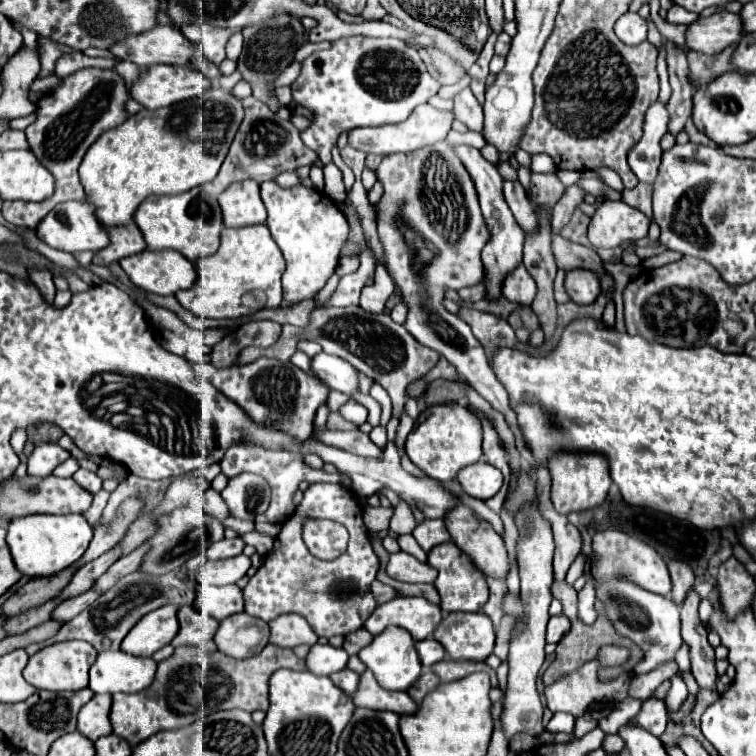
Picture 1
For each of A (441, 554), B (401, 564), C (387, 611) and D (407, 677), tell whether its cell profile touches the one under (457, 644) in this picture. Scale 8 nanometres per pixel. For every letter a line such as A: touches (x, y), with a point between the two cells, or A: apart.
A: touches (462, 611)
B: apart
C: touches (437, 625)
D: apart

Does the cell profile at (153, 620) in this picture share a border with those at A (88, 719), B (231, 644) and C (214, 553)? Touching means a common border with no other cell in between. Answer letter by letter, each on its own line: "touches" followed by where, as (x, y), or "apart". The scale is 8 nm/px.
A: apart
B: apart
C: apart

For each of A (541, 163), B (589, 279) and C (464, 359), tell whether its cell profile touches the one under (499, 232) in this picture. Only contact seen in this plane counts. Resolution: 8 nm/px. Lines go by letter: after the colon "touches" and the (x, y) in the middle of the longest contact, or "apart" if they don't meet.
A: apart
B: apart
C: touches (479, 206)

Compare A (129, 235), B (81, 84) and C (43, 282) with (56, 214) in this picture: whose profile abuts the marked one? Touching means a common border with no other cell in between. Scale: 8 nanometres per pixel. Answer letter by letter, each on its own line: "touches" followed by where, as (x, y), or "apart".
A: touches (107, 245)
B: touches (57, 205)
C: apart

